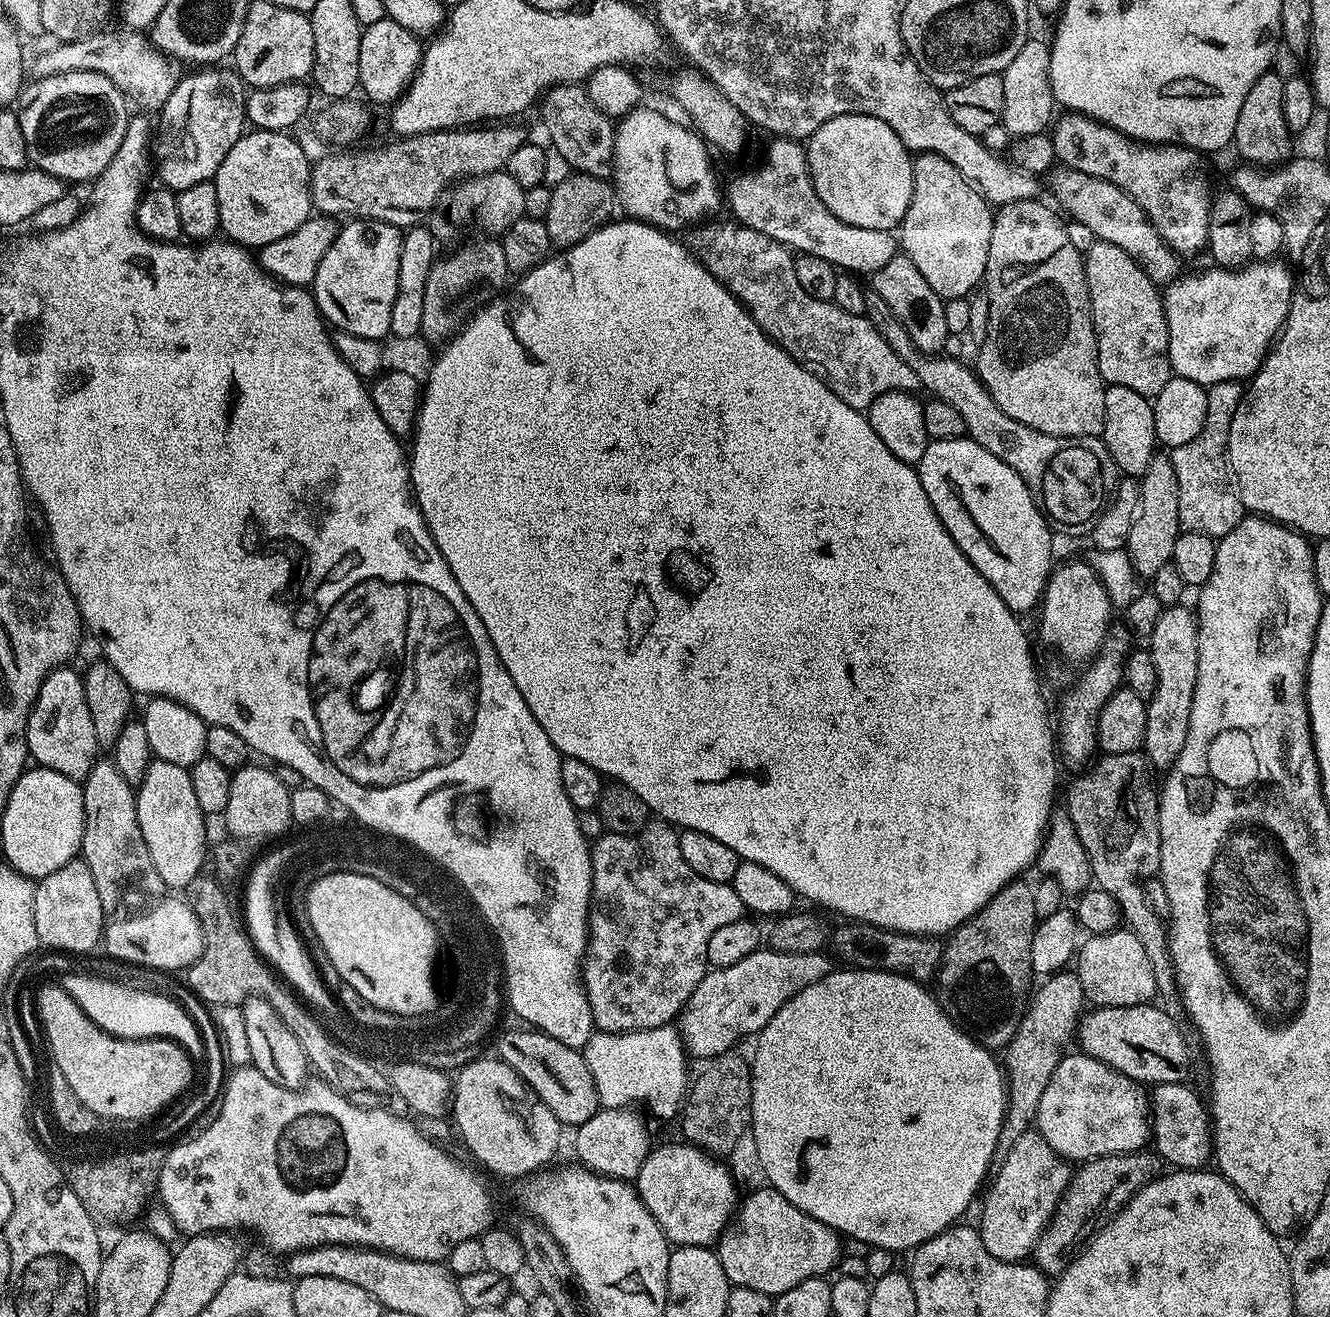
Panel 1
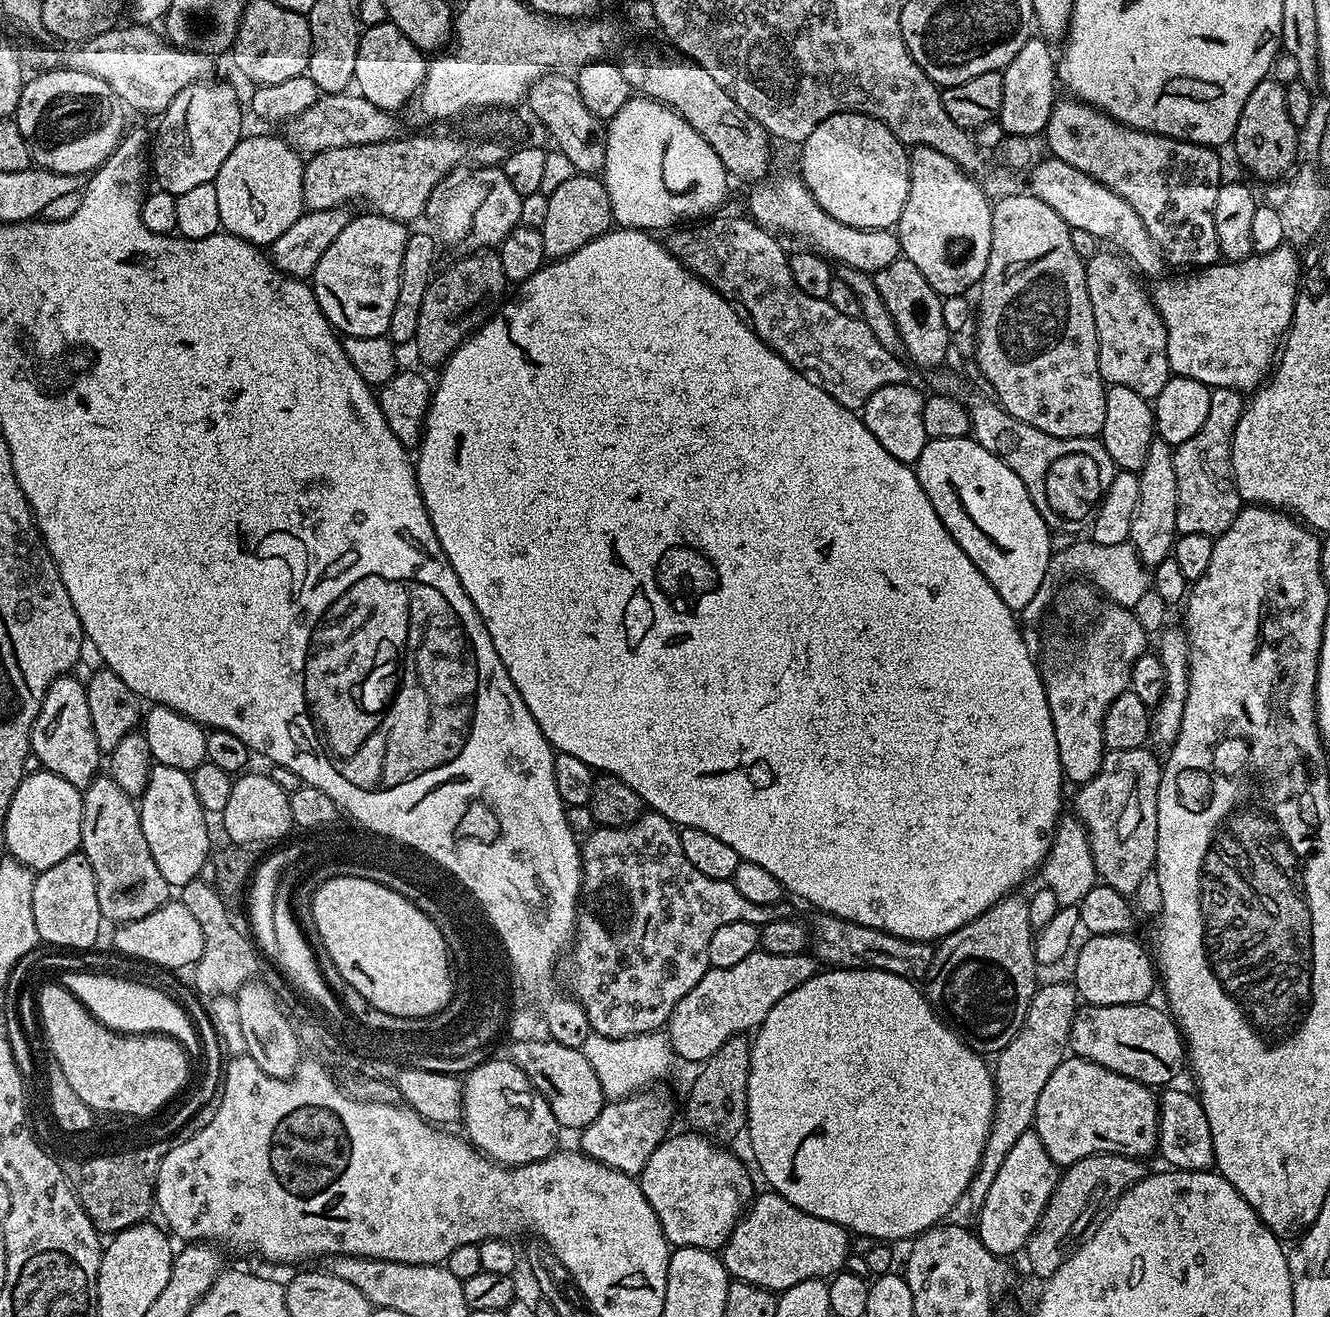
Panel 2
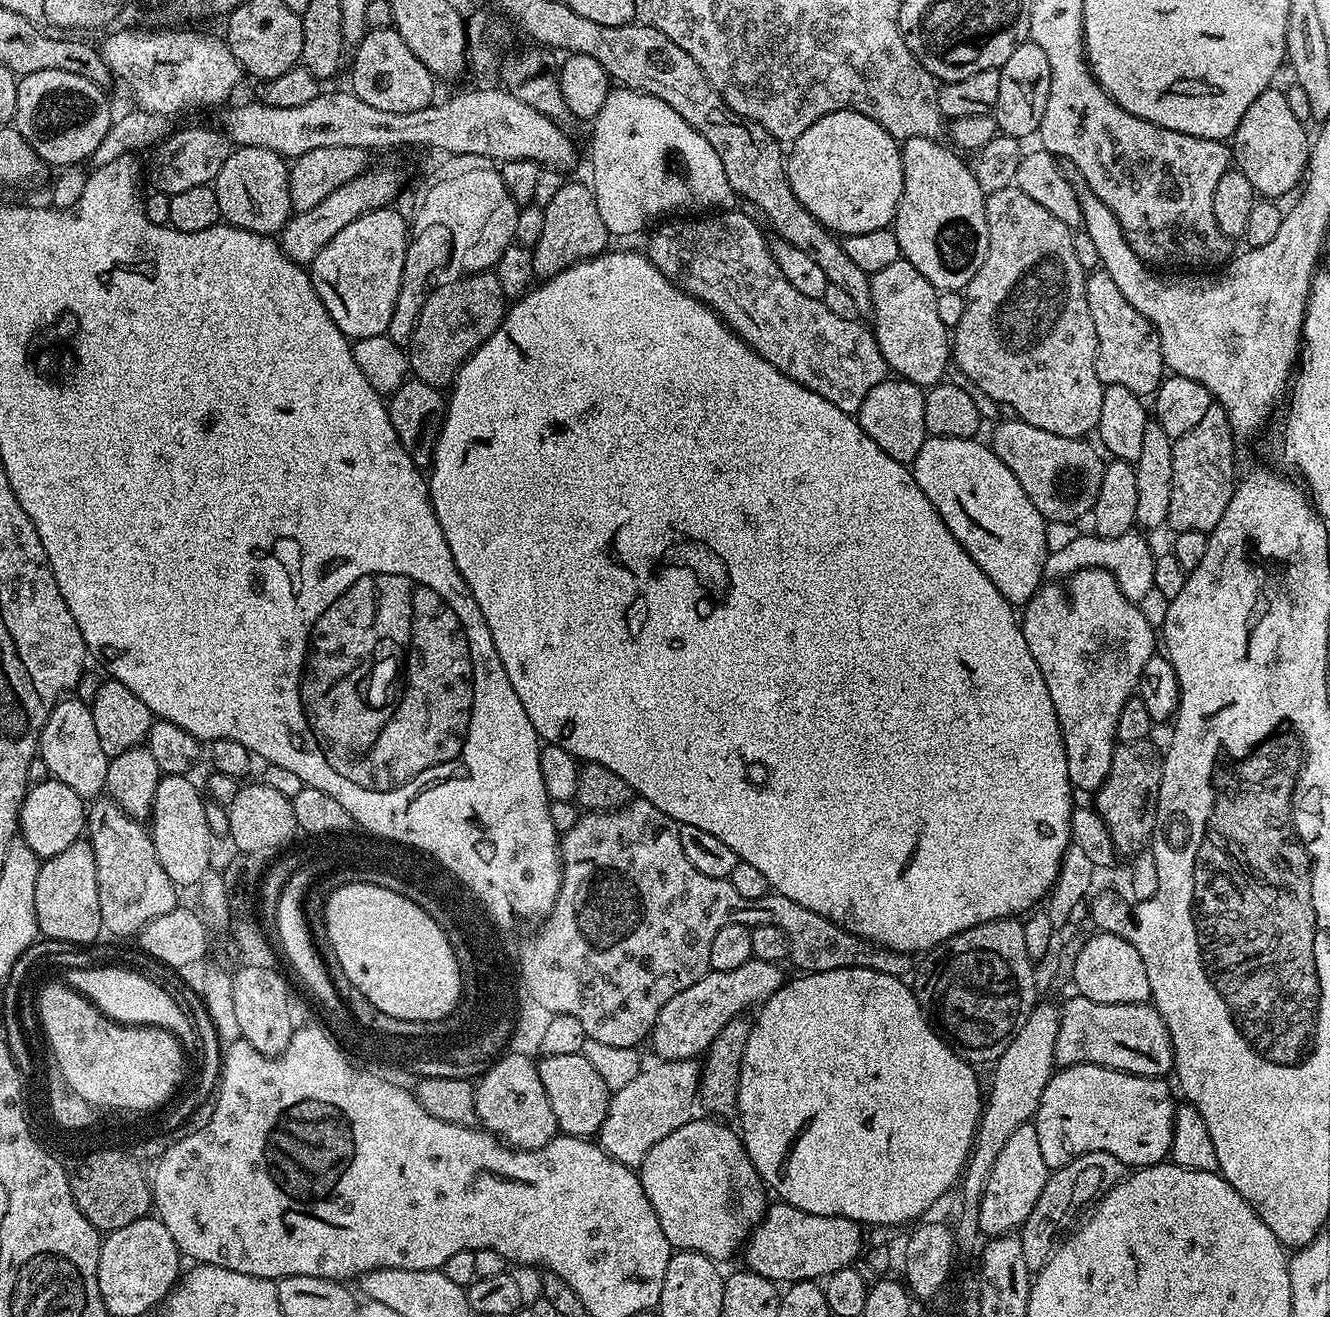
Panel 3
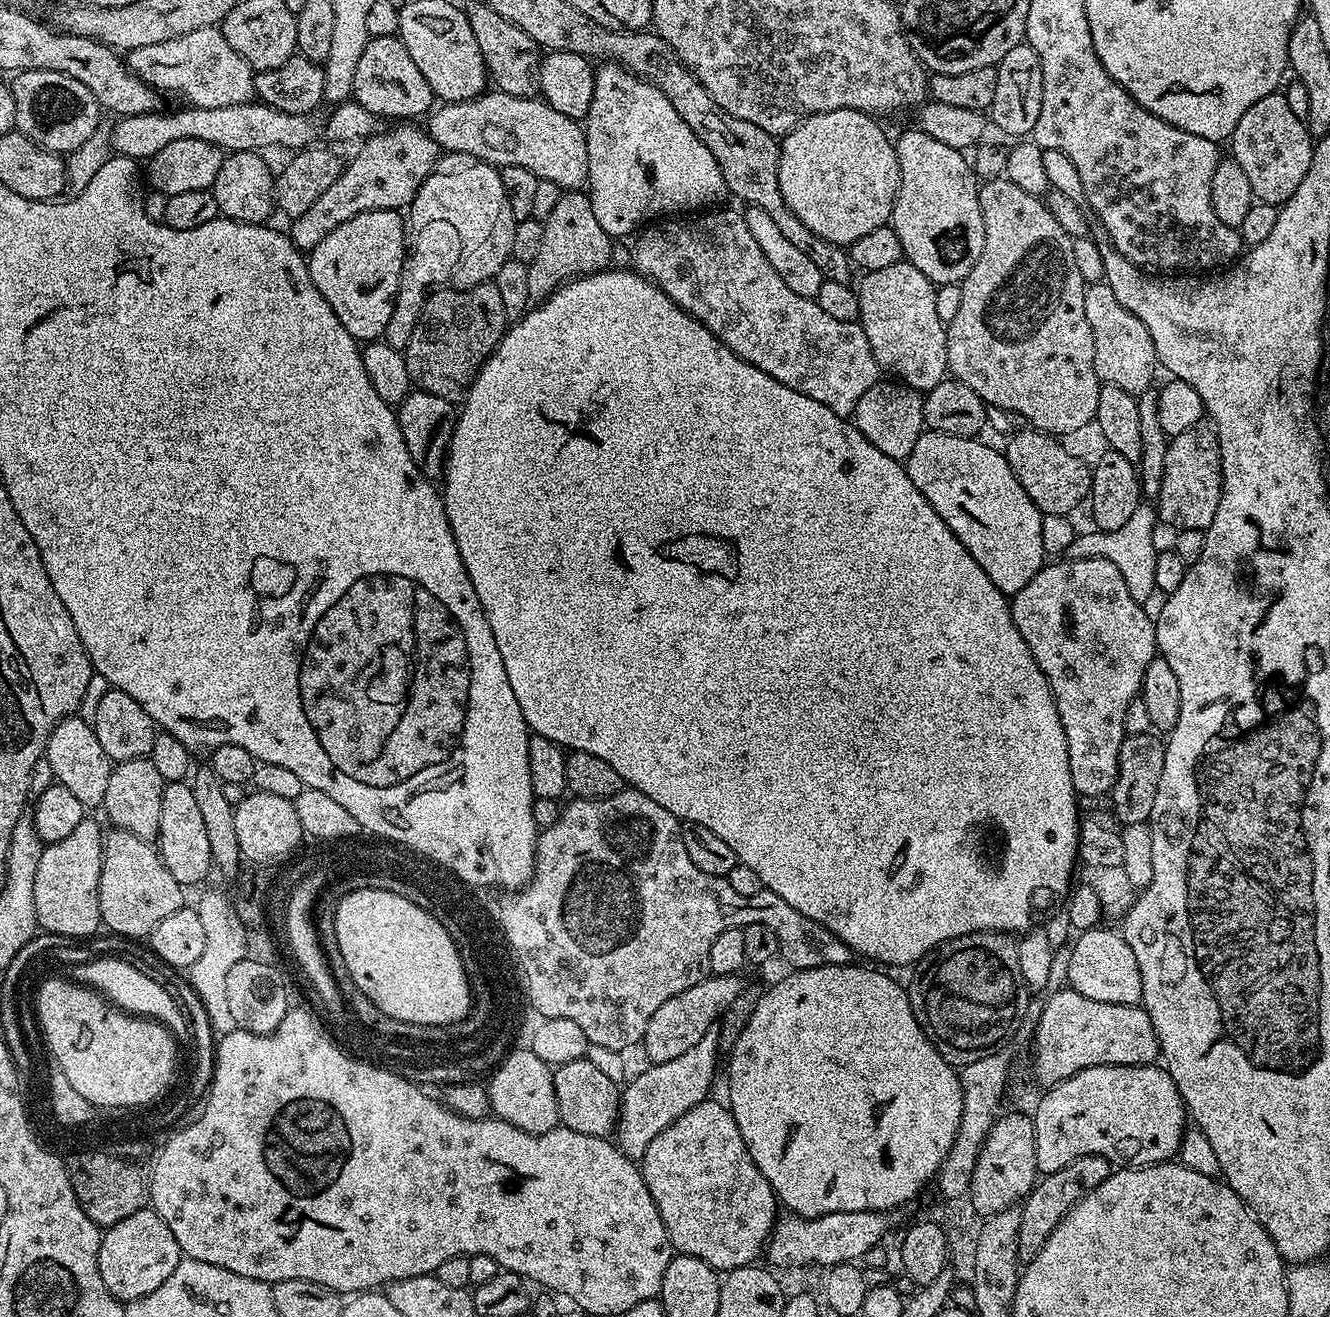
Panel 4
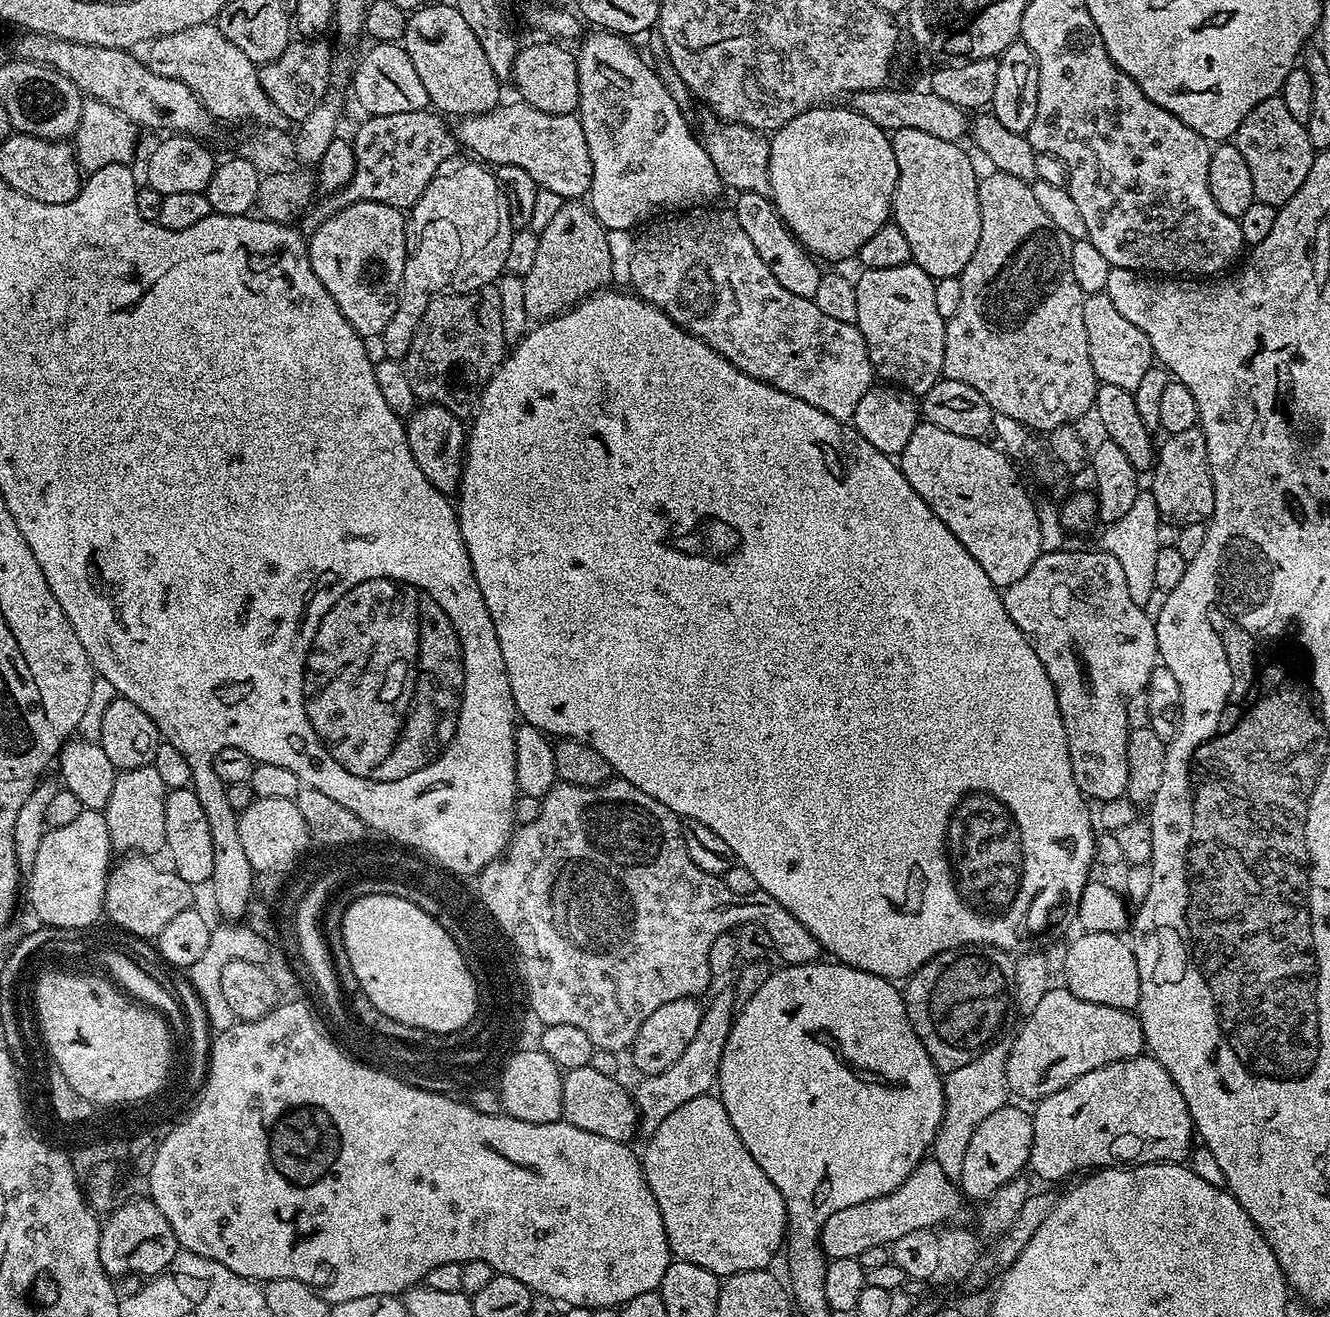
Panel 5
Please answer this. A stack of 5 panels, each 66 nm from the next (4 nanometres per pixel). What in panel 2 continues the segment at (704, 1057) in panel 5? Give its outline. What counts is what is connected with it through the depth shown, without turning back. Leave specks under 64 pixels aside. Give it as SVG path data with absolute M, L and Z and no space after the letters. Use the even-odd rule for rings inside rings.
M645 1090L624 1100L605 1103L602 1114L598 1114L598 1118L594 1118L594 1122L590 1122L590 1126L579 1133L579 1151L622 1174L639 1177L650 1154L654 1154L661 1140L670 1132L668 1123L672 1116L668 1113L668 1104L654 1093L655 1091Z

